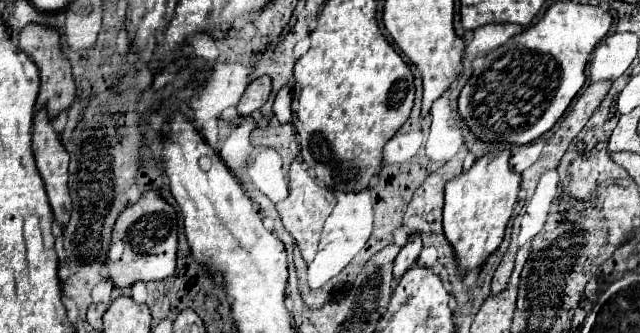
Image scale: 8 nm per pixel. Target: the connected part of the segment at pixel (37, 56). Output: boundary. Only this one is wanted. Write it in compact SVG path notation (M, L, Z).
M29 24L19 32L17 38L17 46L37 64L39 68L39 78L41 78L41 86L39 86L39 96L37 96L37 104L35 104L35 112L45 108L49 120L55 120L59 112L67 110L73 100L75 100L75 80L71 74L71 64L69 60L63 56L61 46L59 46L59 34L57 30L51 28L43 28L39 24Z

